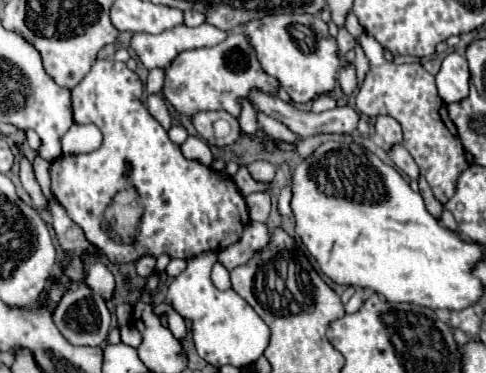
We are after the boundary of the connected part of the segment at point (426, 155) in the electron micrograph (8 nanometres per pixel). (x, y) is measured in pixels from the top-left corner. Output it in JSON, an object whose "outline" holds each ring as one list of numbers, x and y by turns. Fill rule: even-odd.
{"outline":[[362,34,358,42,362,44,364,54,370,62,370,70,358,90,356,108,370,118,378,118,386,114,400,122,404,132,404,142,402,142,404,148,416,160,420,174,428,180,434,196,442,204,446,204,450,200,450,194,454,194,454,186,458,184,458,174,462,174,462,170,466,170,466,166,470,164,466,160,456,126,448,116,446,104,442,102,442,98,438,98,434,76,426,72,422,64,396,66,388,62,384,58,382,46,370,34]]}

